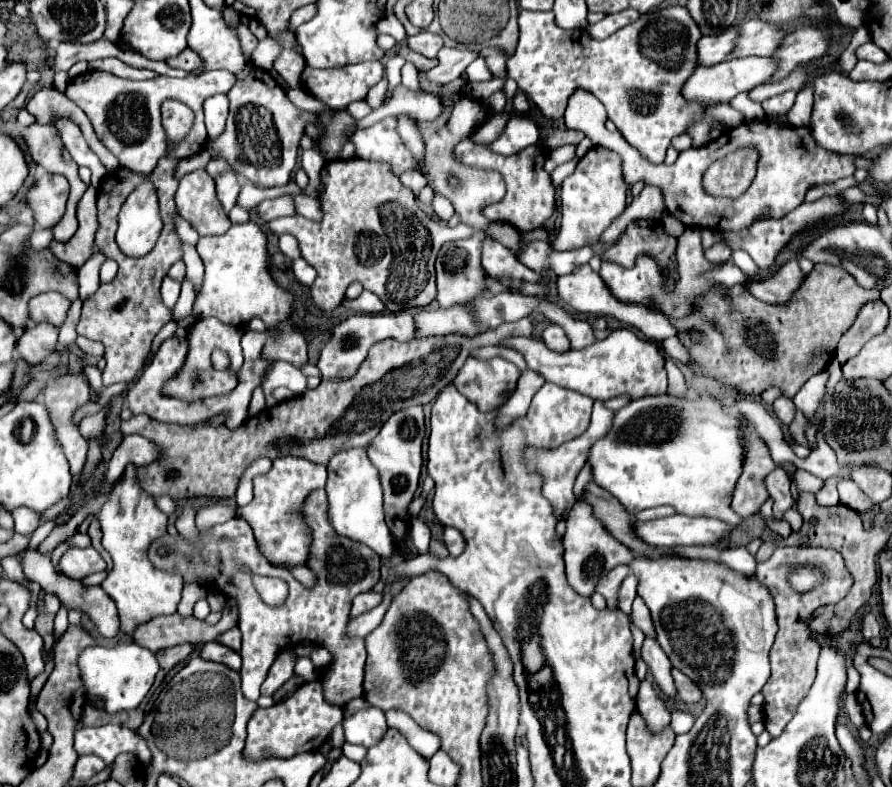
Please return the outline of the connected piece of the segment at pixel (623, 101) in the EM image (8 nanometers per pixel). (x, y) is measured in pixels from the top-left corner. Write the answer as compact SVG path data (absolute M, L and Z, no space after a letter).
M665 7L653 13L641 15L635 23L619 29L605 41L597 41L585 33L585 29L565 31L555 23L553 11L519 11L519 43L515 55L507 61L505 79L513 79L521 93L531 99L545 117L561 119L569 101L569 95L575 89L585 89L593 93L607 109L607 117L615 123L619 133L629 141L635 149L639 149L649 161L663 163L665 149L669 147L675 135L687 133L693 121L707 121L711 129L725 131L727 125L707 117L705 109L697 103L685 101L681 97L681 85L697 67L697 39L701 37L699 27L691 19L685 7Z

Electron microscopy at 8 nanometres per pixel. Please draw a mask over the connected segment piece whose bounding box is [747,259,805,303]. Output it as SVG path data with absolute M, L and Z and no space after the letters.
M795 259L787 261L785 265L779 267L773 275L767 275L765 279L753 279L747 285L747 291L767 303L779 303L779 301L789 301L793 291L799 287L803 281L803 273L799 269L799 263Z

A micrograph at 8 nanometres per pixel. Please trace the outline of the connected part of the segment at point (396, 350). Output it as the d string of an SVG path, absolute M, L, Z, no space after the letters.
M521 319L515 323L505 323L499 325L497 329L489 329L483 335L477 337L461 337L461 335L445 335L445 337L431 337L425 341L397 341L397 339L385 339L379 341L371 347L369 359L359 367L359 371L355 373L355 377L351 379L329 379L329 381L321 381L319 387L305 391L299 397L293 397L289 401L281 401L275 407L267 407L263 409L259 415L249 417L241 427L237 427L235 431L227 429L225 425L221 427L207 427L207 425L197 425L197 429L189 429L189 427L181 427L181 425L167 425L167 423L159 423L147 415L135 415L129 421L122 421L121 435L127 437L134 433L139 433L151 441L155 441L157 445L161 445L165 449L165 455L147 467L137 467L137 483L141 487L147 489L149 495L171 495L173 499L183 499L183 497L233 497L235 489L238 487L239 477L241 473L249 467L249 463L257 457L269 457L269 459L277 459L277 457L285 457L285 455L293 455L293 457L305 457L313 463L321 463L327 465L331 455L335 455L339 449L351 449L351 447L367 447L367 443L379 433L381 425L391 417L391 413L397 413L401 409L413 407L413 405L427 405L431 403L439 391L443 387L447 387L455 375L457 369L465 363L465 359L469 357L469 353L473 349L479 347L487 347L487 345L497 345L503 339L509 337L529 337L533 333L531 321L529 319Z

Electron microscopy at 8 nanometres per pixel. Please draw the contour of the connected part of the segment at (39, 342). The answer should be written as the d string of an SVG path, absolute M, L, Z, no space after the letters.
M33 323L27 325L23 335L17 339L17 351L21 359L25 359L29 365L41 363L57 343L57 327L49 323Z

